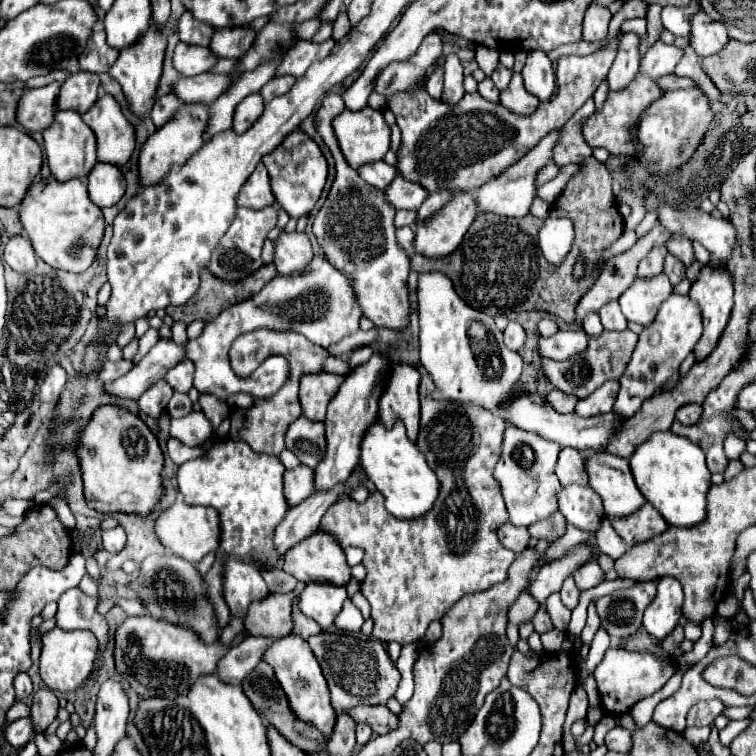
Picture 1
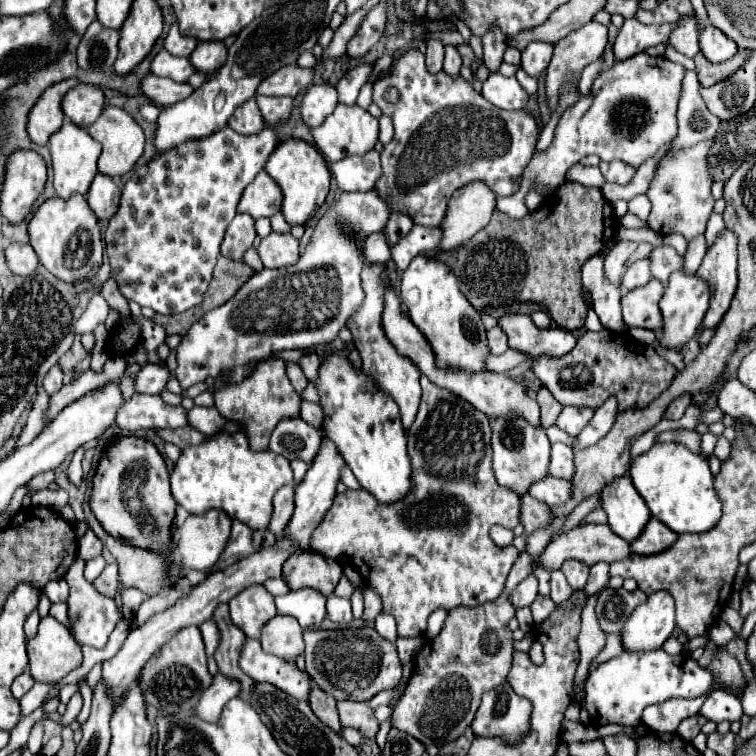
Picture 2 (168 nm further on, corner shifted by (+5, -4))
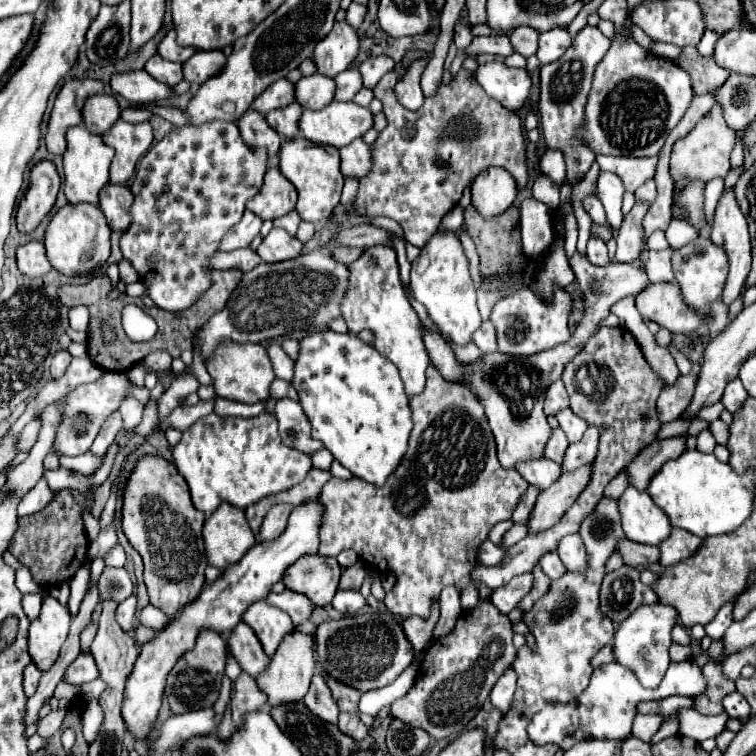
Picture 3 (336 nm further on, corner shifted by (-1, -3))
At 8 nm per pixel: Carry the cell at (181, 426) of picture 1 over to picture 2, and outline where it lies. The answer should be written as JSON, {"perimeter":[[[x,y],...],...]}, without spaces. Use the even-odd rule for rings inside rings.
{"perimeter":[[[195,406],[193,410],[187,412],[189,416],[189,426],[199,430],[201,434],[215,434],[223,424],[225,420],[221,418],[221,414],[215,410],[215,408],[201,408],[201,406]]]}

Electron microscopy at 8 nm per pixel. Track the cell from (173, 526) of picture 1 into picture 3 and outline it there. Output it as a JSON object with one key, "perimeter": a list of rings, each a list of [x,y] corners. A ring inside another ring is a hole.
{"perimeter":[[[221,503],[219,509],[205,521],[203,539],[209,565],[215,565],[221,571],[237,563],[257,541],[245,519],[245,511],[231,503]]]}

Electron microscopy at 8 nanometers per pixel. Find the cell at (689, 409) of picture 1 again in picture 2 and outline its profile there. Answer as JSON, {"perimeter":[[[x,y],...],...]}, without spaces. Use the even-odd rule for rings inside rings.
{"perimeter":[[[689,394],[679,396],[677,400],[673,400],[673,402],[669,404],[669,408],[667,408],[667,412],[665,412],[665,418],[669,418],[669,420],[679,420],[679,418],[685,414],[685,410],[687,410],[689,404],[691,404]]]}

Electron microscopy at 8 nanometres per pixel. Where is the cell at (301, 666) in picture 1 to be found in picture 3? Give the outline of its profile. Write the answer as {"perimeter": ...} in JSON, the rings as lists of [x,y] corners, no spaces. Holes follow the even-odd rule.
{"perimeter":[[[239,623],[231,631],[227,643],[229,643],[231,655],[237,659],[237,663],[241,665],[241,669],[245,673],[255,677],[255,675],[265,671],[269,657],[265,655],[257,635],[251,631],[251,627],[247,627],[247,623]]]}

